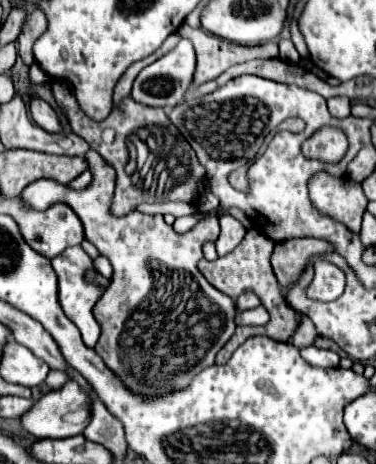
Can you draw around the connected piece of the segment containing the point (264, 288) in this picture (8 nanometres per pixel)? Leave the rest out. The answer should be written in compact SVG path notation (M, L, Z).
M249 229L247 235L245 235L245 239L237 245L235 251L231 251L231 253L225 255L225 257L219 257L219 259L215 259L215 261L205 261L205 259L203 259L203 261L199 263L201 273L205 275L205 279L207 279L215 289L219 289L221 293L225 293L225 295L229 295L229 297L239 297L241 293L253 291L253 293L261 299L263 307L265 307L265 309L269 311L269 315L271 315L269 323L263 325L263 327L237 327L235 335L233 335L233 337L225 343L225 347L217 353L217 361L215 361L217 365L227 363L229 357L233 355L233 351L235 351L241 343L245 343L251 335L269 335L269 337L275 339L275 341L289 341L291 335L293 335L293 331L295 331L295 327L297 327L297 313L295 313L291 307L287 307L287 303L281 299L279 285L277 285L277 279L275 279L273 269L271 269L271 263L269 263L269 257L271 257L271 253L273 253L273 245L275 245L275 243L269 241L269 237L265 237L265 233L259 233L259 229Z

